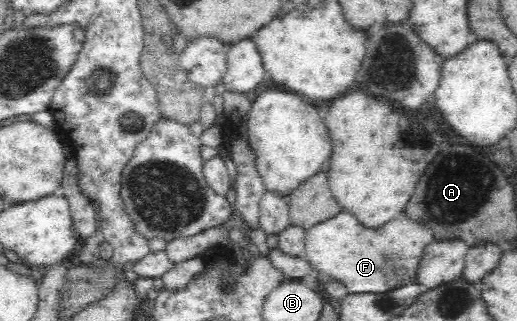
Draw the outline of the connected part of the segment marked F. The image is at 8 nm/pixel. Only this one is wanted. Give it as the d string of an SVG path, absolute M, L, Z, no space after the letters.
M342 211L338 216L305 232L305 251L308 262L320 272L322 279L339 282L347 294L384 294L415 282L418 263L432 240L434 238L429 230L410 222L405 216L402 218L402 215L390 220L380 230L368 230L358 224L356 217Z

